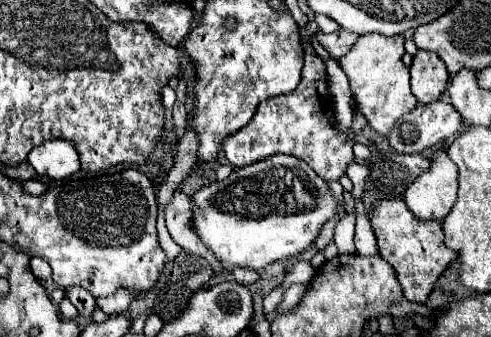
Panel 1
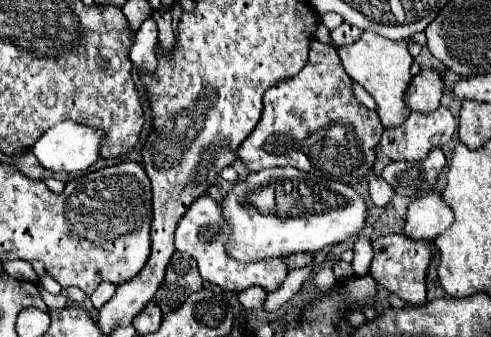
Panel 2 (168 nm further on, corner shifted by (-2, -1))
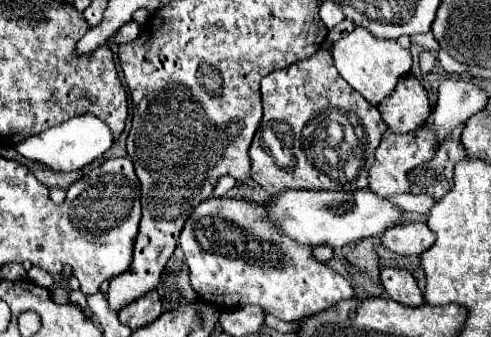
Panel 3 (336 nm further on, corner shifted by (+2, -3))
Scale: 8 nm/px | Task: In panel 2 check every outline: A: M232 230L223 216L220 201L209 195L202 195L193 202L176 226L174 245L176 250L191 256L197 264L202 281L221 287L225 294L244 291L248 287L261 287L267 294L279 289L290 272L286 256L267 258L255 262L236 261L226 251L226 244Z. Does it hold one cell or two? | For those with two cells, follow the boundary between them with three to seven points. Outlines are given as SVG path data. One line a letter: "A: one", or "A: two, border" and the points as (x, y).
A: one

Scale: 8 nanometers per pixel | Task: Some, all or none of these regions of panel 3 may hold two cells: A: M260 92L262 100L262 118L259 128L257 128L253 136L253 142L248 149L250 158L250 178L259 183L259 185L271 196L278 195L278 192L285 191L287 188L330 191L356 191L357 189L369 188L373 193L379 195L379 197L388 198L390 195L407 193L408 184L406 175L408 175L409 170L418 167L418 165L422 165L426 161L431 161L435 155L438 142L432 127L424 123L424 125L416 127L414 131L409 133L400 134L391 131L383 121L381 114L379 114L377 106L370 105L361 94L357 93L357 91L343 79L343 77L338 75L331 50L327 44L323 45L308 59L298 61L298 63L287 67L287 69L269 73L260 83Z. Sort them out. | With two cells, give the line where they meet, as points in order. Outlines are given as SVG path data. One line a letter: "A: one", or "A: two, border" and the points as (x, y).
A: two, border (387, 127), (382, 132), (379, 144), (374, 151), (375, 159), (368, 171), (368, 187)

